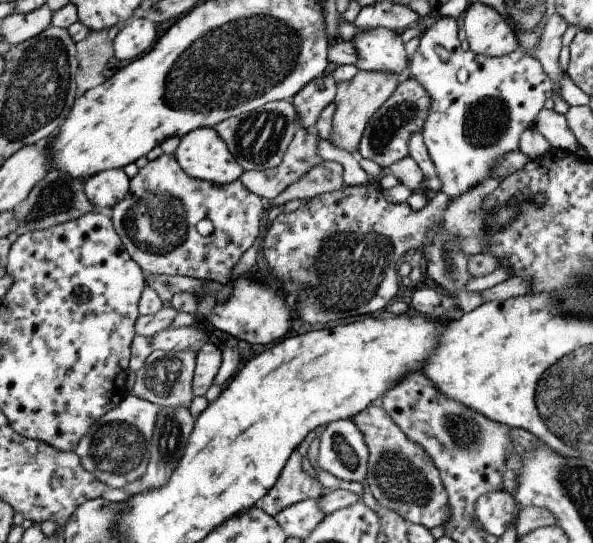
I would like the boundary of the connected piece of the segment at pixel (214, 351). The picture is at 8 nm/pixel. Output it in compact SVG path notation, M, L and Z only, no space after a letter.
M212 342L204 344L197 352L195 372L192 380L192 394L195 397L205 397L210 386L215 384L222 363L222 350Z

